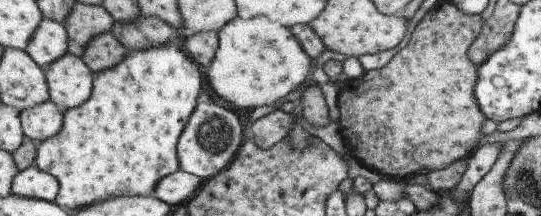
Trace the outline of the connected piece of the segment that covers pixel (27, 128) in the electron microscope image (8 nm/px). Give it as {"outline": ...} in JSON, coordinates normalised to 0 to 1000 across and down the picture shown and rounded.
{"outline":[[[91,458],[57,500],[44,500],[33,532],[43,630],[67,662],[102,625],[116,565],[116,528]]]}

